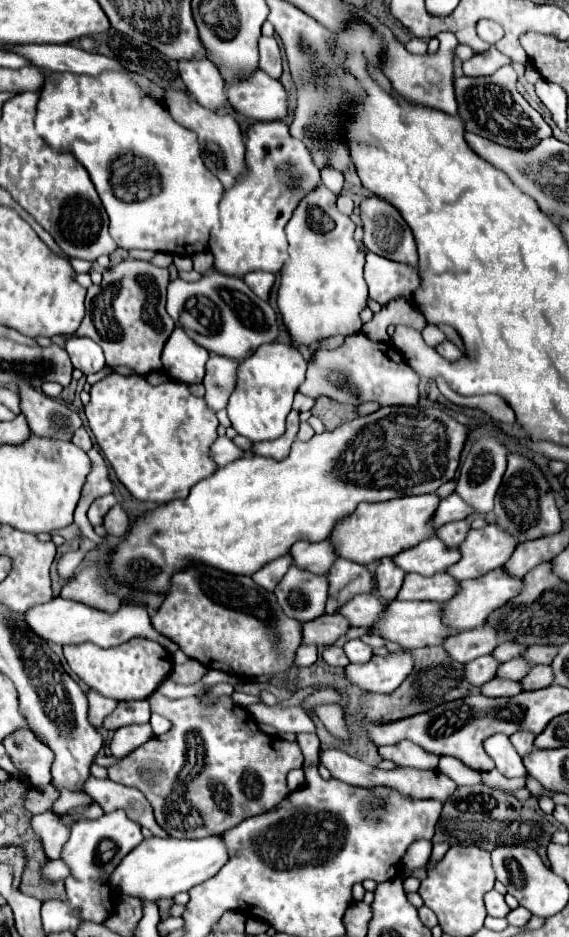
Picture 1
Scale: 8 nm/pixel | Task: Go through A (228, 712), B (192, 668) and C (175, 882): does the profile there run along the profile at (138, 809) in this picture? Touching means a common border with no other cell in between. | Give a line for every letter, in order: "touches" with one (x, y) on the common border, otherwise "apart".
A: touches (146, 799)
B: apart
C: touches (160, 837)

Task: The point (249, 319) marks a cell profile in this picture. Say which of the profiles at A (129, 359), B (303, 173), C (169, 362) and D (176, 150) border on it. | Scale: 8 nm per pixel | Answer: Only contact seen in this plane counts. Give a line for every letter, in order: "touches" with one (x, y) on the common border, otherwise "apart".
A: touches (165, 305)
B: touches (226, 274)
C: touches (192, 338)
D: apart

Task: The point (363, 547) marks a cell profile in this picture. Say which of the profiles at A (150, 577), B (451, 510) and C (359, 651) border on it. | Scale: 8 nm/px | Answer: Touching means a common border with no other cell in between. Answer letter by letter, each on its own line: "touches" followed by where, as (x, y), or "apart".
A: touches (376, 502)
B: touches (433, 516)
C: apart

